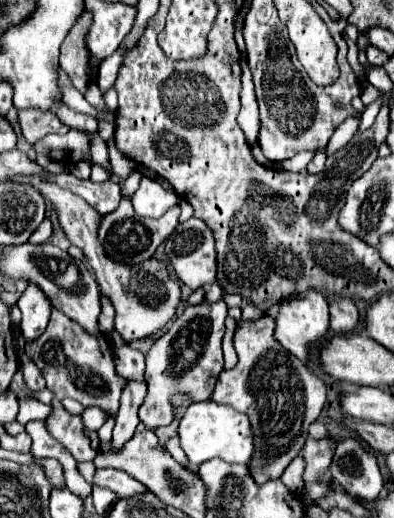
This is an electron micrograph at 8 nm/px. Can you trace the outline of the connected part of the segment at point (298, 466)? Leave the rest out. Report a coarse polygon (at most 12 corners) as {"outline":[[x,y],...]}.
{"outline":[[299,454],[283,472],[281,482],[301,492],[305,460]]}

